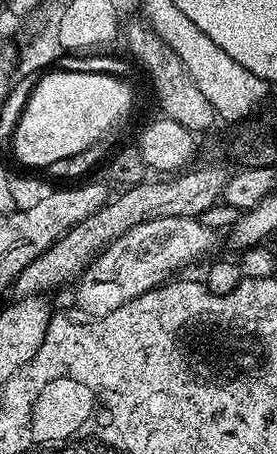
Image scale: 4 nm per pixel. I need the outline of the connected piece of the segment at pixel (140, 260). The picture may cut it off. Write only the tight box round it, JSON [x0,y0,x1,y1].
[74,216,215,318]

